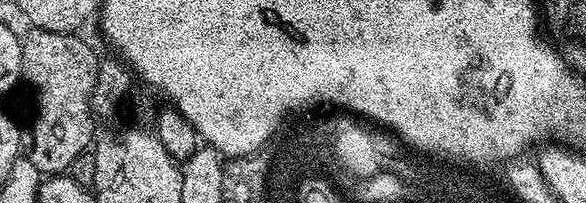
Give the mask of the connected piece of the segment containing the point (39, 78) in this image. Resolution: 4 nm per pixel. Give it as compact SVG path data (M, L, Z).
M49 30L31 31L29 38L22 42L22 68L20 77L23 85L28 85L32 93L32 127L26 130L26 158L38 168L41 175L60 176L80 158L84 149L91 147L94 142L92 122L94 115L91 104L92 89L95 86L96 73L99 70L98 54L92 51L88 42L83 42L79 33L63 34Z

